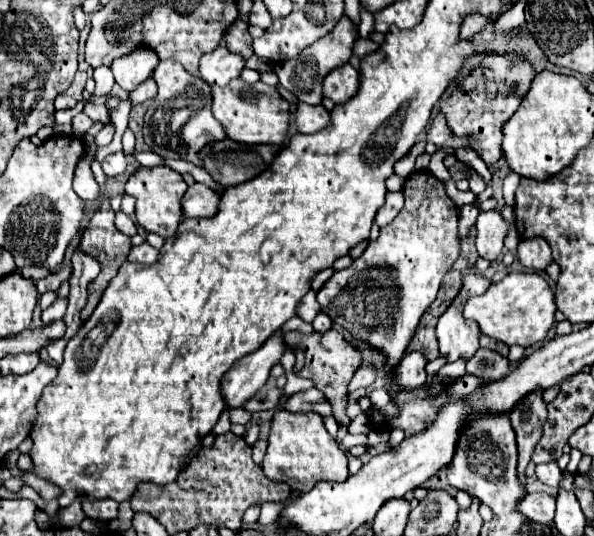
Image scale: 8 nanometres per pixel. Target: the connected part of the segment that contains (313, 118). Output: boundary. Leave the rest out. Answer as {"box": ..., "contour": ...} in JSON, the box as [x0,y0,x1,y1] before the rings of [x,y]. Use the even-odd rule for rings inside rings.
{"box":[296,103,330,133],"contour":[[[300,103],[296,111],[296,125],[300,133],[318,133],[330,125],[330,111],[322,105]]]}

